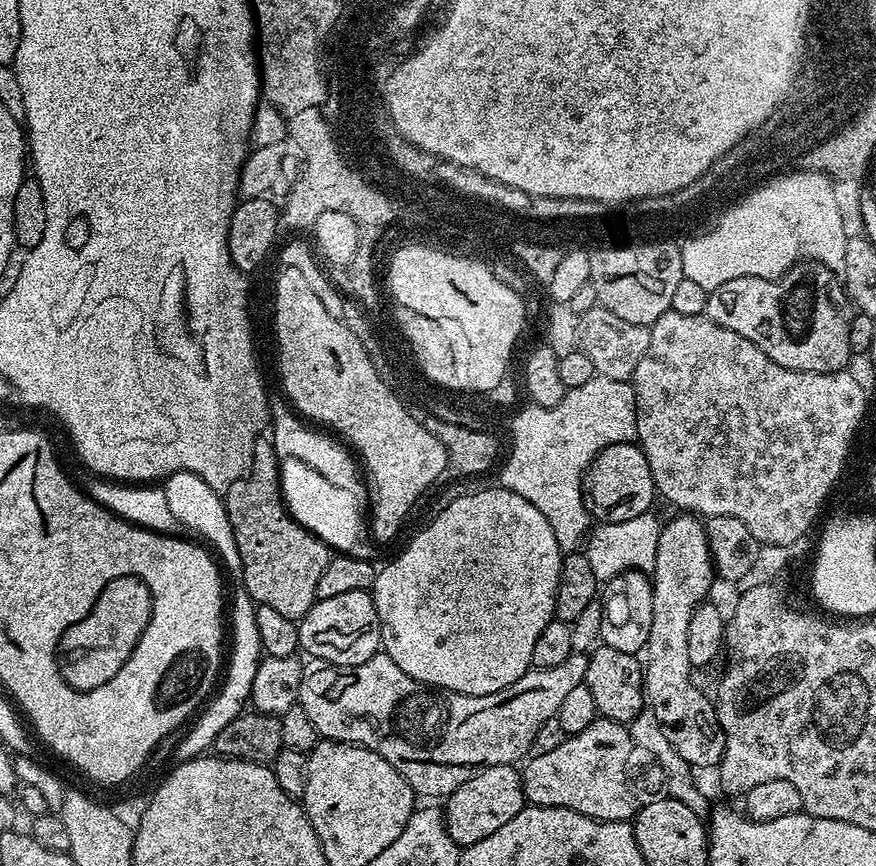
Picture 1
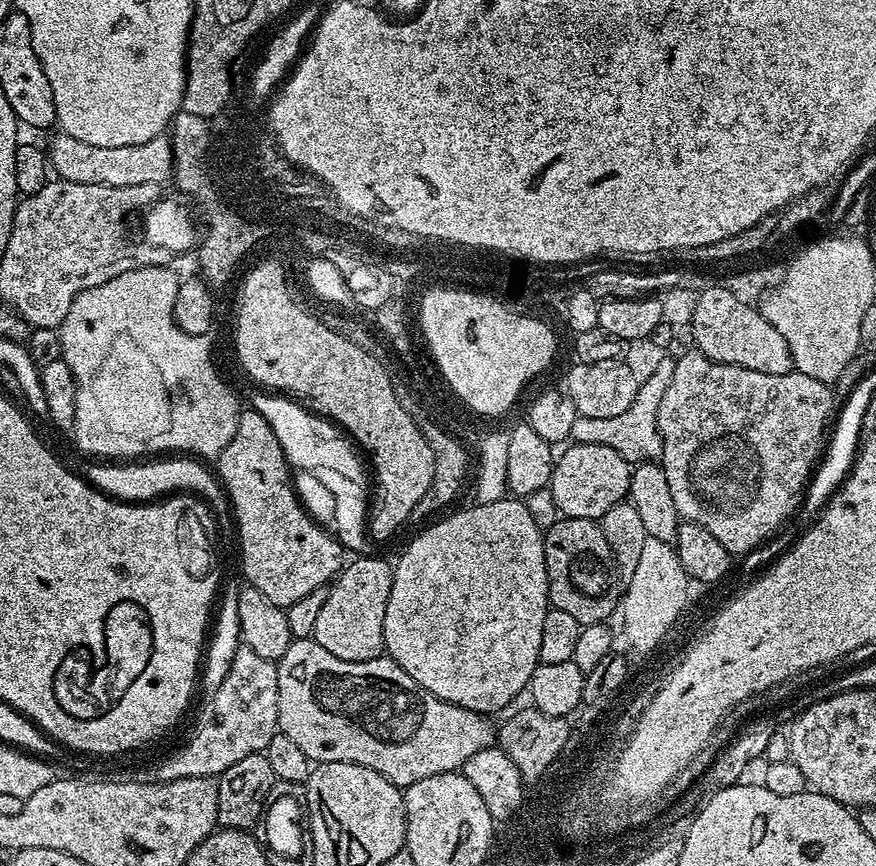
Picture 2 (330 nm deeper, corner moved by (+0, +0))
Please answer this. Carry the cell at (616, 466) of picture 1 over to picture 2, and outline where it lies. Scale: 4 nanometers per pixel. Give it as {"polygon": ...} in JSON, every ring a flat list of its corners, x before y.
{"polygon":[[569,443,552,465,550,491,561,517,586,518,599,521,610,506,621,503,628,495,633,465,618,450,597,444]]}

